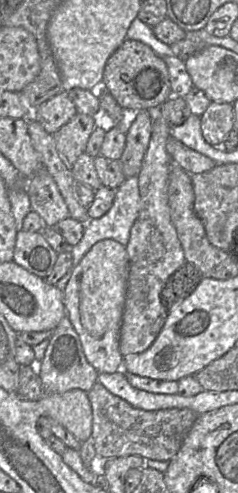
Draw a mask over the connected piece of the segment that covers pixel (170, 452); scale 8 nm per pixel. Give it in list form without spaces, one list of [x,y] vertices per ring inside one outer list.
[[[96,382],[87,392],[93,411],[91,437],[99,456],[119,458],[140,456],[150,460],[171,461],[179,452],[185,438],[200,416],[188,408],[171,408],[146,411],[133,407]]]

